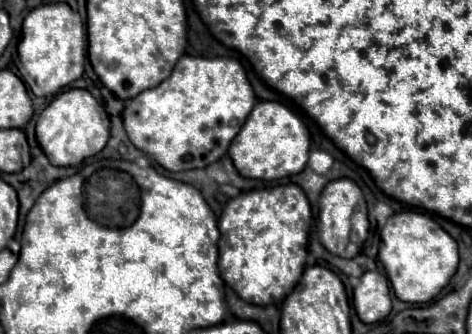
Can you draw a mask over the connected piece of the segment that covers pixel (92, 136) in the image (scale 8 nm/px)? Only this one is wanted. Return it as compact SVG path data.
M68 89L56 95L54 101L36 119L36 139L48 161L58 167L80 167L84 159L104 149L109 136L110 116L86 89Z

